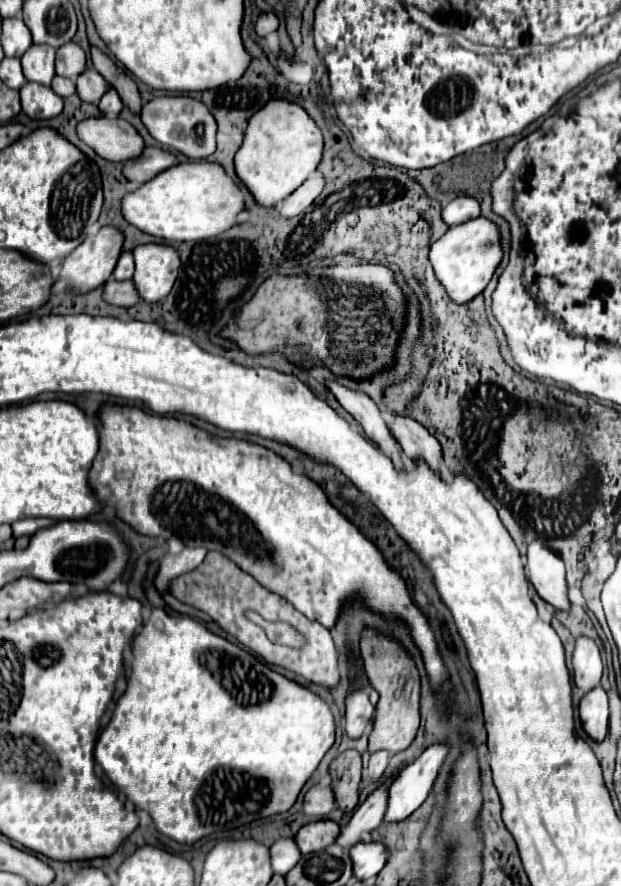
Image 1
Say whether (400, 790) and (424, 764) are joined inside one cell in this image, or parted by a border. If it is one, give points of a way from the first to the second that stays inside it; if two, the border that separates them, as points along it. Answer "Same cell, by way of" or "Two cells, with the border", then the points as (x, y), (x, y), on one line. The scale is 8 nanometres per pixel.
Same cell, by way of (424, 778)

